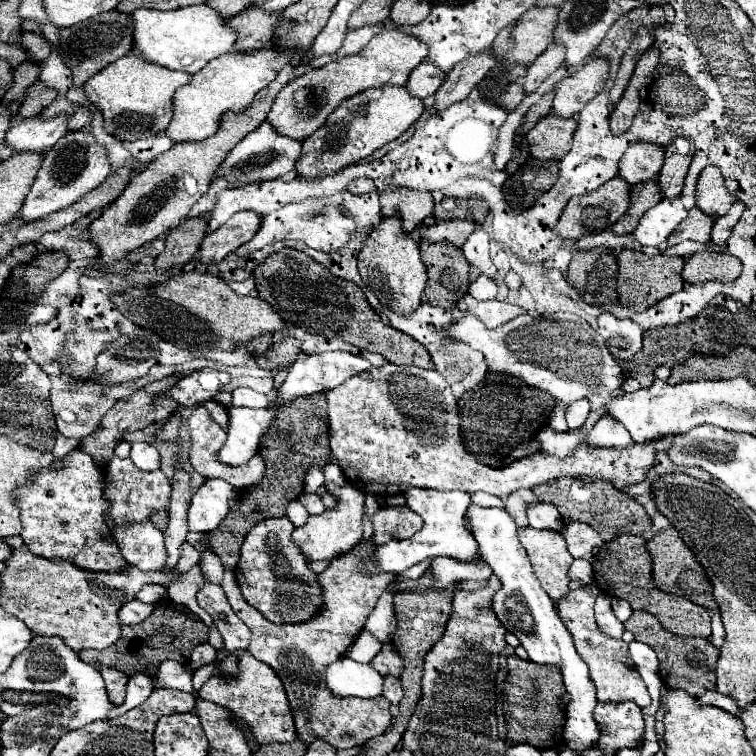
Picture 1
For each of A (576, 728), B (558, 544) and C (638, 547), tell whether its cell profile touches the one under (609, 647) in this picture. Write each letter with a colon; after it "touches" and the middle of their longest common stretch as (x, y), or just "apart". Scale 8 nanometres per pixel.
A: touches (577, 651)
B: touches (563, 598)
C: touches (597, 587)

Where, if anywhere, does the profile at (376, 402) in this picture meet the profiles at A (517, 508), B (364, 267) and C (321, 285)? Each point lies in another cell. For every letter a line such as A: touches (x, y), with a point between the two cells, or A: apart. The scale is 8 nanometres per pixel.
A: touches (516, 490)
B: apart
C: touches (411, 364)

